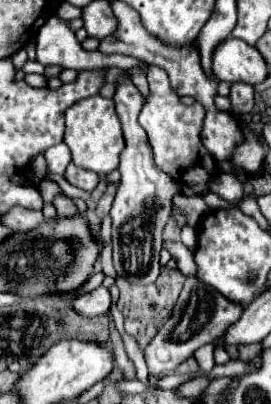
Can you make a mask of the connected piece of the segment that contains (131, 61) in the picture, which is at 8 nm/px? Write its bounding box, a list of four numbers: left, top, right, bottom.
[37,17,148,72]

